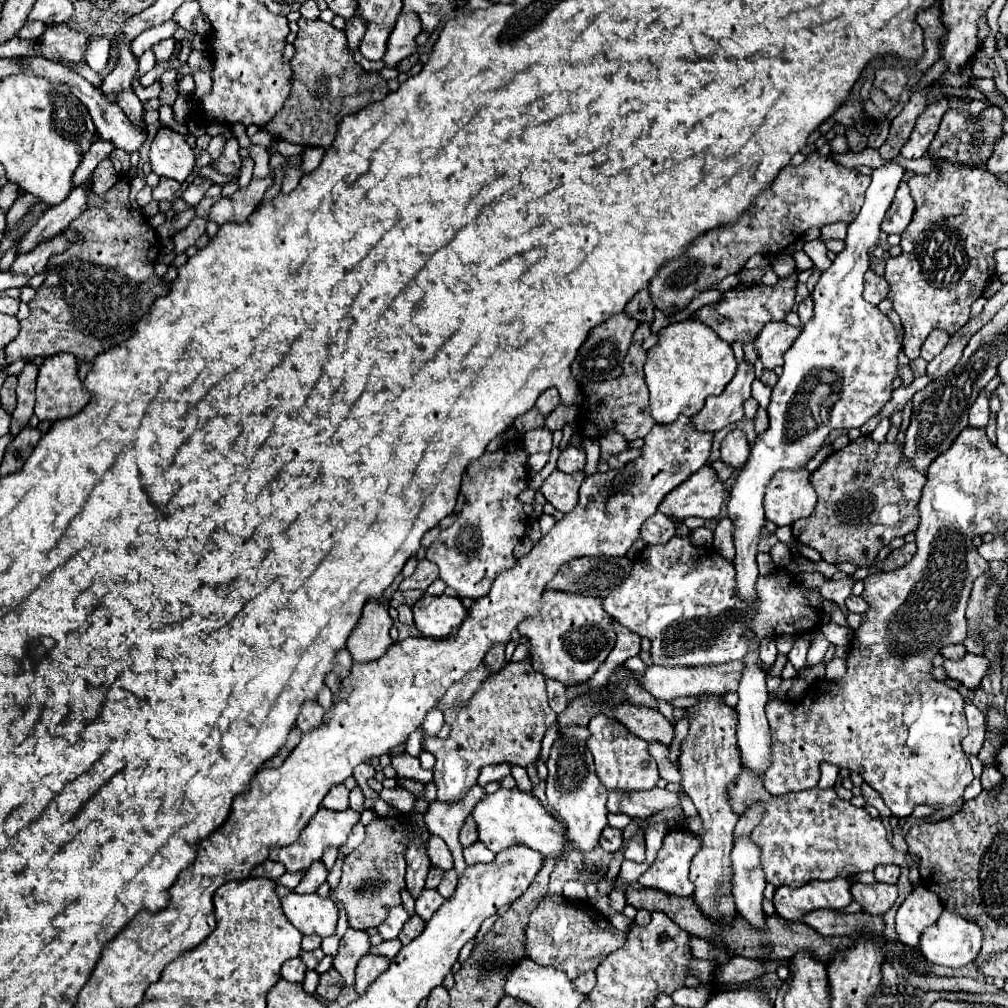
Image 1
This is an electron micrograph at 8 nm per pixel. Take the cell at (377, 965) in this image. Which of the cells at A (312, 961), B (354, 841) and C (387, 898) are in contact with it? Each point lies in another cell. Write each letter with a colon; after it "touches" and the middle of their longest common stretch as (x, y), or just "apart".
A: apart
B: apart
C: apart

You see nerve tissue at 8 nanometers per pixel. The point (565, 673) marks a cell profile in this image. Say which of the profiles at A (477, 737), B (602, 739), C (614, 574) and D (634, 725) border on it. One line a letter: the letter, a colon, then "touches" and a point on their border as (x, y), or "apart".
A: touches (534, 669)
B: apart
C: touches (574, 593)
D: apart

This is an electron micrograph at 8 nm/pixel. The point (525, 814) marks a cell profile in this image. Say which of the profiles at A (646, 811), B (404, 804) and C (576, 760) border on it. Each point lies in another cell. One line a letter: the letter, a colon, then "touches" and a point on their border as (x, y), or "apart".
A: apart
B: apart
C: touches (560, 822)

